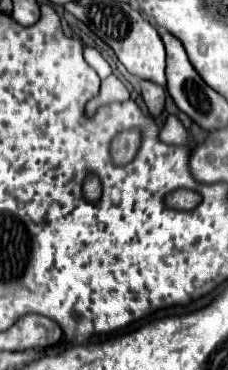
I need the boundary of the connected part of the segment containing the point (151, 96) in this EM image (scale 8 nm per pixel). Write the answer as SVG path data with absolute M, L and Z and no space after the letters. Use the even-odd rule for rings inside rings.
M141 81L141 97L151 111L151 117L157 117L163 111L166 93L161 85L157 85L153 81Z

